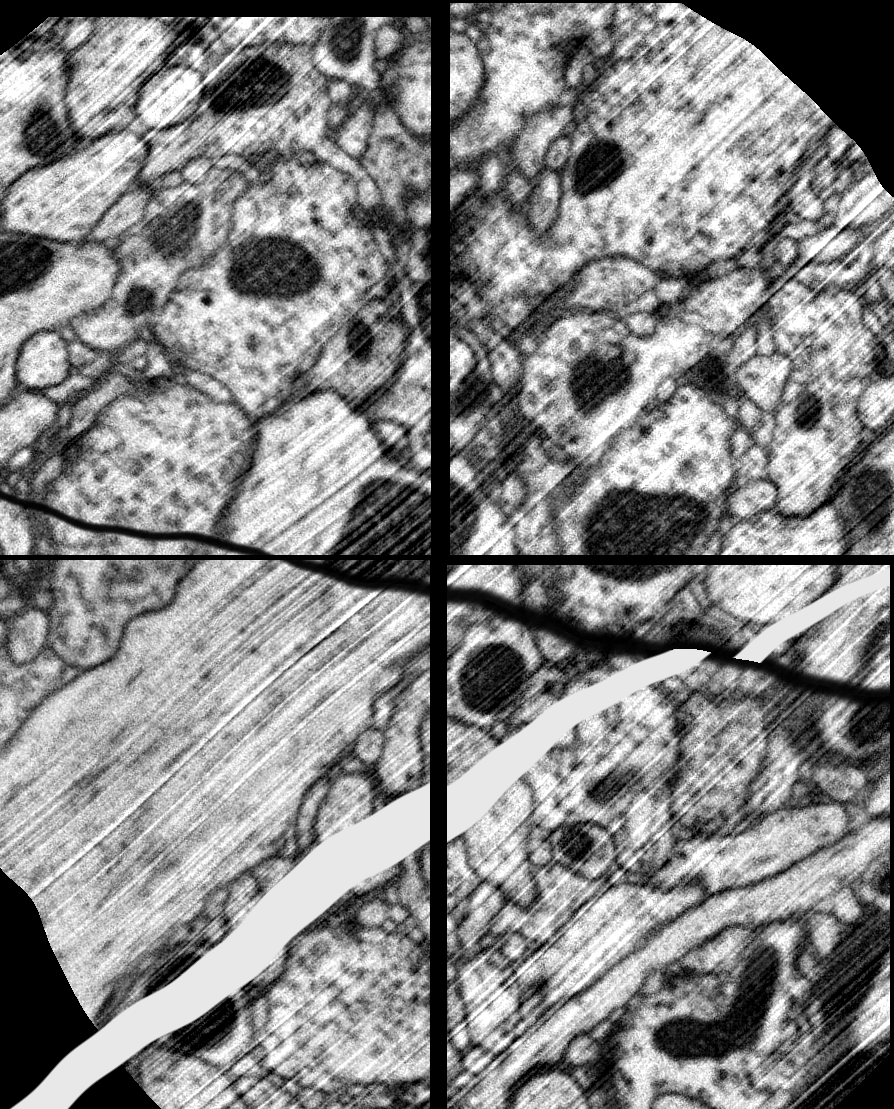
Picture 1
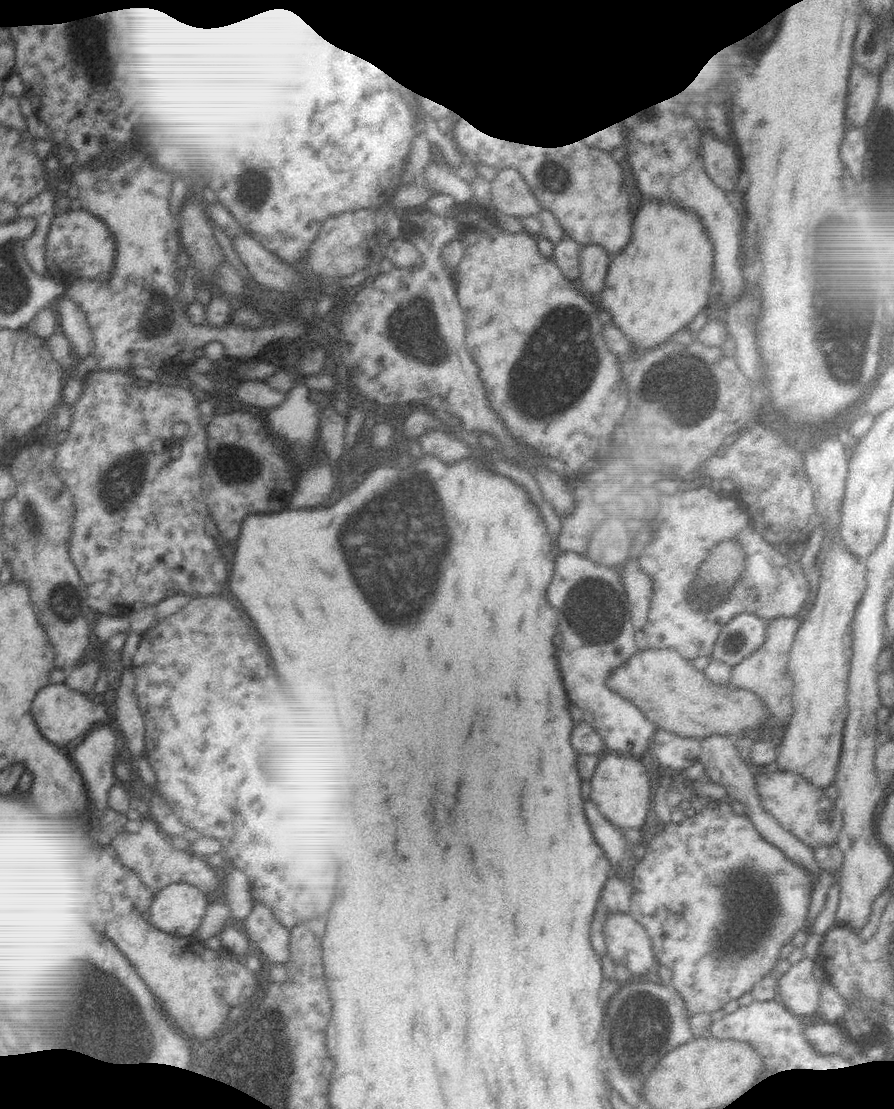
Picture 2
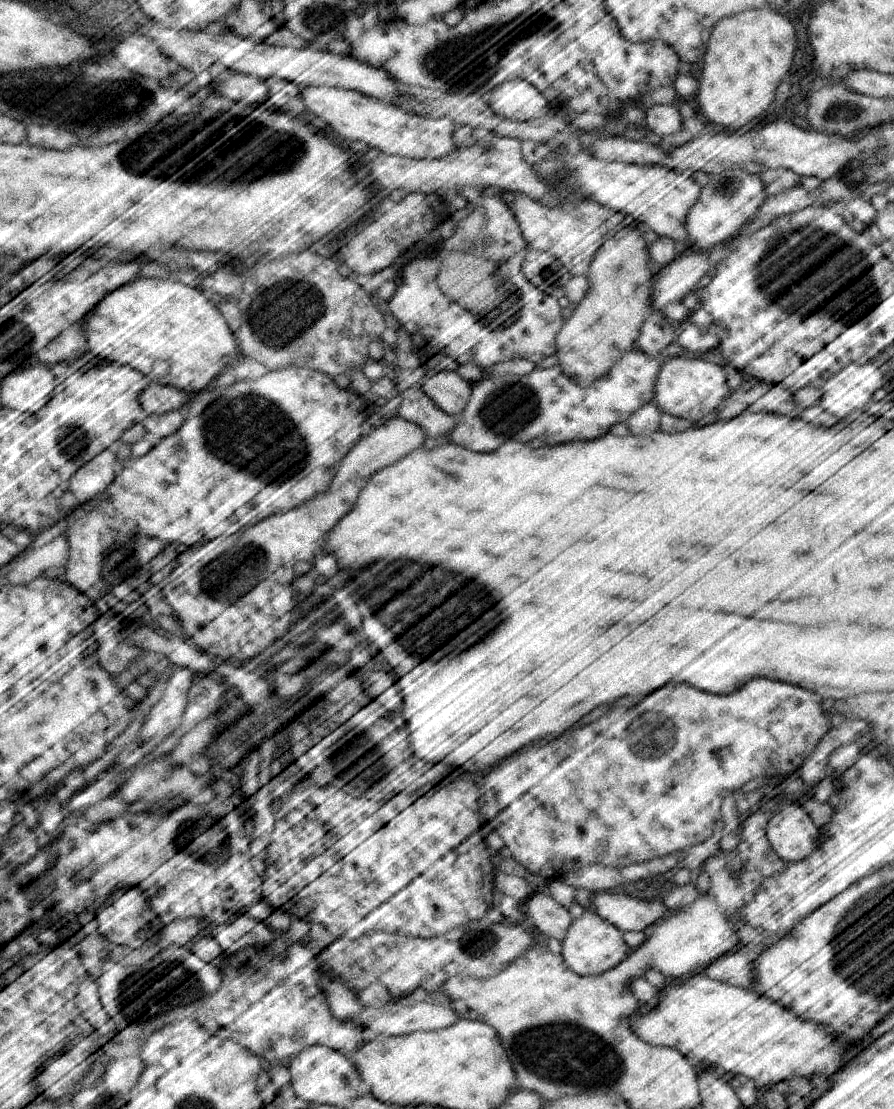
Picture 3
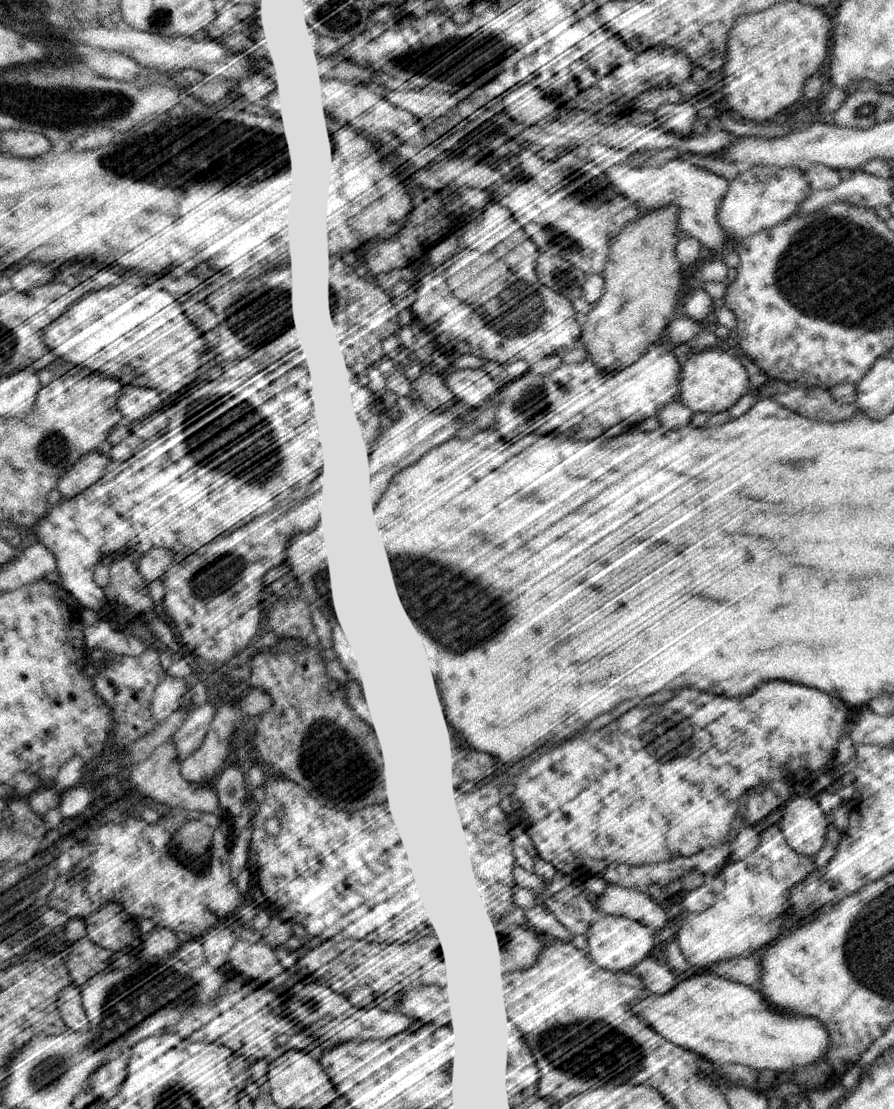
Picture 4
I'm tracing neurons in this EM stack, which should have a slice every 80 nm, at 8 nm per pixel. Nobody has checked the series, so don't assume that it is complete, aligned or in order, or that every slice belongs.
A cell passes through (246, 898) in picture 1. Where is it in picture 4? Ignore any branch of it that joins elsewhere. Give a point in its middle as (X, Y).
(879, 392)

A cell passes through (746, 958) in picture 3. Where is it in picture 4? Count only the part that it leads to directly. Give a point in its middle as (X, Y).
(748, 972)

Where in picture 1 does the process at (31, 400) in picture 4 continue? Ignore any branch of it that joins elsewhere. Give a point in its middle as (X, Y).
(875, 409)

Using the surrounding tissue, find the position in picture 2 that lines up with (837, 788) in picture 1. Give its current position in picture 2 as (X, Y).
(872, 406)

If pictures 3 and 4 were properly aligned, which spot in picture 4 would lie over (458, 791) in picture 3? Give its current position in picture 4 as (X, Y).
(485, 786)

